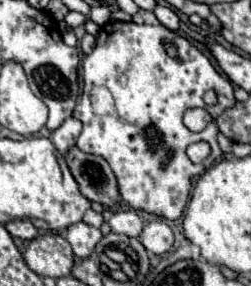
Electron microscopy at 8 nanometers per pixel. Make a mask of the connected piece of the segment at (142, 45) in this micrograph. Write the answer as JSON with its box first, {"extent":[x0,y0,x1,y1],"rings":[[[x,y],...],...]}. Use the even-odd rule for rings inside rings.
{"extent":[73,21,235,219],"rings":[[[113,21],[113,23],[107,23],[101,27],[95,49],[83,59],[83,77],[85,77],[83,97],[77,105],[77,109],[73,111],[73,117],[77,117],[83,123],[83,131],[77,139],[77,147],[85,153],[101,155],[109,163],[109,167],[113,169],[113,173],[117,177],[117,187],[119,187],[119,195],[121,195],[123,203],[127,203],[133,209],[153,213],[157,217],[179,219],[187,205],[193,179],[197,175],[201,175],[209,165],[213,165],[215,161],[219,161],[223,157],[223,151],[217,145],[219,129],[217,129],[215,117],[219,117],[229,105],[235,103],[231,81],[221,77],[215,71],[215,67],[211,65],[211,61],[199,49],[189,45],[183,37],[177,37],[173,31],[165,29],[163,25],[157,25],[157,27],[137,25],[133,21],[129,21],[129,23]],[[167,43],[177,47],[179,59],[173,59],[167,55],[167,49],[165,49]],[[95,87],[105,87],[113,95],[113,101],[115,101],[113,115],[109,115],[109,113],[97,115],[93,111],[91,91]],[[209,89],[213,89],[217,93],[215,105],[205,105],[205,101],[203,101],[203,93]],[[189,107],[203,107],[213,117],[213,121],[201,133],[191,133],[183,125],[181,117]],[[195,141],[207,141],[211,145],[211,157],[207,157],[205,163],[201,163],[201,165],[193,165],[189,161],[189,157],[185,155],[187,145],[195,143]]]}

